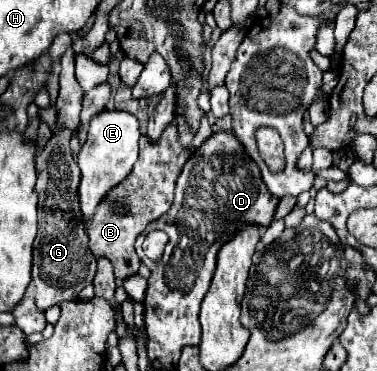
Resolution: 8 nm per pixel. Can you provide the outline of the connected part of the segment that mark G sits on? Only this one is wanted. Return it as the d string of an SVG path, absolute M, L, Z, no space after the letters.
M68 49L60 59L60 95L56 101L58 129L36 157L38 235L34 241L32 283L36 285L36 305L40 311L46 311L52 305L60 305L66 299L78 299L80 291L90 285L96 275L96 257L88 247L88 235L84 231L84 219L80 215L80 169L68 147L70 137L74 137L74 129L80 125L80 103L84 95L82 87L74 77L74 57L76 53Z

